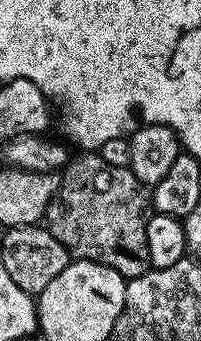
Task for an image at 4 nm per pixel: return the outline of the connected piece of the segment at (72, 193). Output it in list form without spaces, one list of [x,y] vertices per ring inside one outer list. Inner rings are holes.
[[[91,151],[79,156],[83,157],[72,156],[61,170],[59,190],[55,192],[55,198],[47,208],[45,227],[51,232],[53,239],[57,239],[57,243],[66,247],[72,258],[80,261],[100,261],[128,279],[145,275],[151,268],[149,243],[145,239],[149,216],[148,190],[131,174],[128,167],[113,167]],[[95,208],[99,208],[99,213],[91,210]]]

